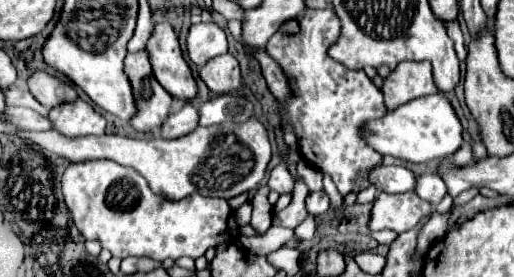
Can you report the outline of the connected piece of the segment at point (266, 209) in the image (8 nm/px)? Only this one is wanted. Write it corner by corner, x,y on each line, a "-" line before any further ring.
261,185
259,187
259,197
253,197
251,205
253,205
253,217
251,217
251,225
255,229
259,229
261,233
265,233
271,227
271,219
273,219
273,207
267,201
269,195
269,187

